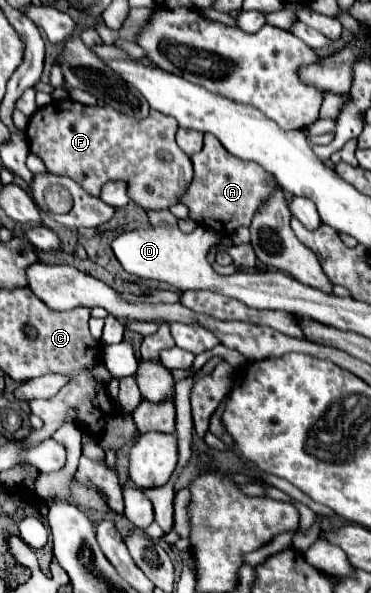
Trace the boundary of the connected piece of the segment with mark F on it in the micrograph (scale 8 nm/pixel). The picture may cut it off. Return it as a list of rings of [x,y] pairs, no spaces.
[[[53,100],[51,104],[39,108],[27,126],[27,140],[39,156],[43,156],[43,162],[47,164],[47,170],[57,176],[67,176],[79,186],[91,194],[99,196],[99,188],[109,180],[121,180],[127,186],[127,194],[131,202],[141,206],[143,210],[169,210],[171,206],[179,204],[181,196],[187,192],[191,180],[193,180],[193,164],[191,158],[177,146],[175,132],[179,124],[173,116],[167,116],[157,110],[149,110],[147,118],[133,118],[127,116],[113,106],[83,106],[73,100]]]

